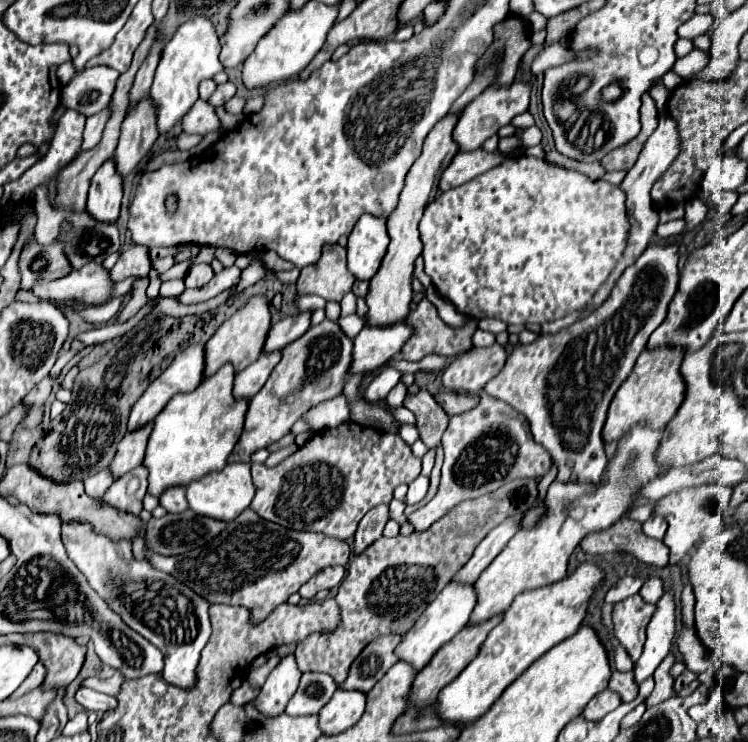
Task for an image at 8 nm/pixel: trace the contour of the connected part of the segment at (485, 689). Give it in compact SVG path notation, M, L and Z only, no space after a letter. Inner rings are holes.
M582 562L566 578L518 594L512 606L504 612L502 622L488 634L478 656L462 670L462 674L452 680L438 696L438 716L448 724L470 724L478 720L488 708L500 698L500 694L510 686L532 662L546 654L552 646L570 638L582 624L590 598L594 590L604 582L606 572L592 564Z

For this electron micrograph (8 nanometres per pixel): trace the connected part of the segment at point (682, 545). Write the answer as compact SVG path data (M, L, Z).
M700 484L700 486L692 486L692 488L674 490L656 502L654 514L660 514L670 524L670 530L664 536L664 544L670 548L670 564L678 562L700 540L706 516L710 516L710 514L714 518L722 516L724 508L728 508L728 504L730 504L730 498L732 498L732 488L726 488L720 484Z

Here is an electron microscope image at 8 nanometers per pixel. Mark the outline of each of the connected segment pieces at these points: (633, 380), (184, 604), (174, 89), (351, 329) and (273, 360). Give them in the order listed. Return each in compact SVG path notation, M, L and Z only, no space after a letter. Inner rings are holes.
M660 346L652 350L644 350L642 356L638 358L634 372L624 380L622 388L618 388L618 396L614 396L608 418L606 418L606 428L602 430L604 442L612 442L624 436L626 430L630 430L634 424L650 424L652 428L664 428L674 414L678 412L680 404L684 402L686 394L686 384L680 374L680 364L684 360L684 350L682 348L670 348L670 346Z
M62 522L62 542L66 546L66 552L70 560L78 566L78 570L86 576L88 584L98 592L98 596L116 612L120 614L122 622L136 630L140 636L150 640L162 654L164 654L164 672L162 678L176 688L190 690L196 686L196 666L200 660L200 652L206 646L206 640L210 638L210 618L208 618L208 608L206 600L198 596L194 590L186 588L186 584L178 582L174 576L156 570L148 558L136 560L132 554L132 544L130 540L110 540L104 534L94 532L94 528L88 522Z
M198 16L192 20L186 20L172 40L166 44L162 52L162 60L156 68L154 84L150 90L152 100L158 104L158 130L160 134L168 132L176 122L182 120L182 116L192 108L192 104L198 100L198 84L204 78L212 78L222 70L222 64L218 60L220 54L220 38L216 34L216 28L210 18Z
M354 314L354 316L346 316L346 318L340 318L338 320L338 324L340 324L340 328L342 328L342 332L348 336L348 338L352 338L354 340L354 336L362 330L362 320Z
M282 350L262 352L260 358L254 364L250 364L246 370L236 374L234 396L238 396L238 398L240 396L244 396L244 398L254 396L264 386L264 382L268 380L272 368L280 362L280 358L282 358Z

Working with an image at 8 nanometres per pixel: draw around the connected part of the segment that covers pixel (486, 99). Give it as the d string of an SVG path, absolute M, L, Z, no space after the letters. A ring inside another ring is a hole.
M530 78L530 82L518 82L514 80L510 86L490 86L480 96L476 96L460 114L460 120L454 128L454 140L458 142L460 150L476 150L482 146L482 142L490 136L494 136L502 126L510 124L514 116L528 110L530 104L530 90L536 78Z

